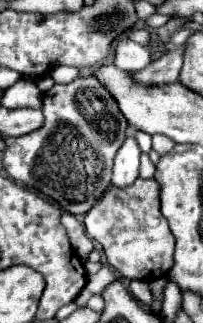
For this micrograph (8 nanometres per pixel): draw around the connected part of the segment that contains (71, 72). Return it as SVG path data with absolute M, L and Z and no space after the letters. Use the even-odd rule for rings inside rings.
M58 66L50 72L50 76L57 84L67 84L76 79L79 75L79 70L71 66Z

